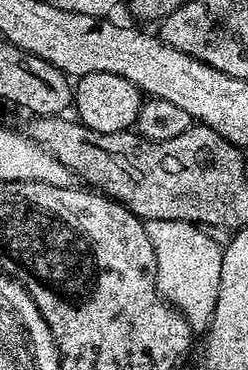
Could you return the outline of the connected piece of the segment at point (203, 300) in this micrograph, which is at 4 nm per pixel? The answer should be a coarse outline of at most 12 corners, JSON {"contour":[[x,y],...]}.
{"contour":[[149,219],[156,292],[215,306],[223,247],[202,226]]}

